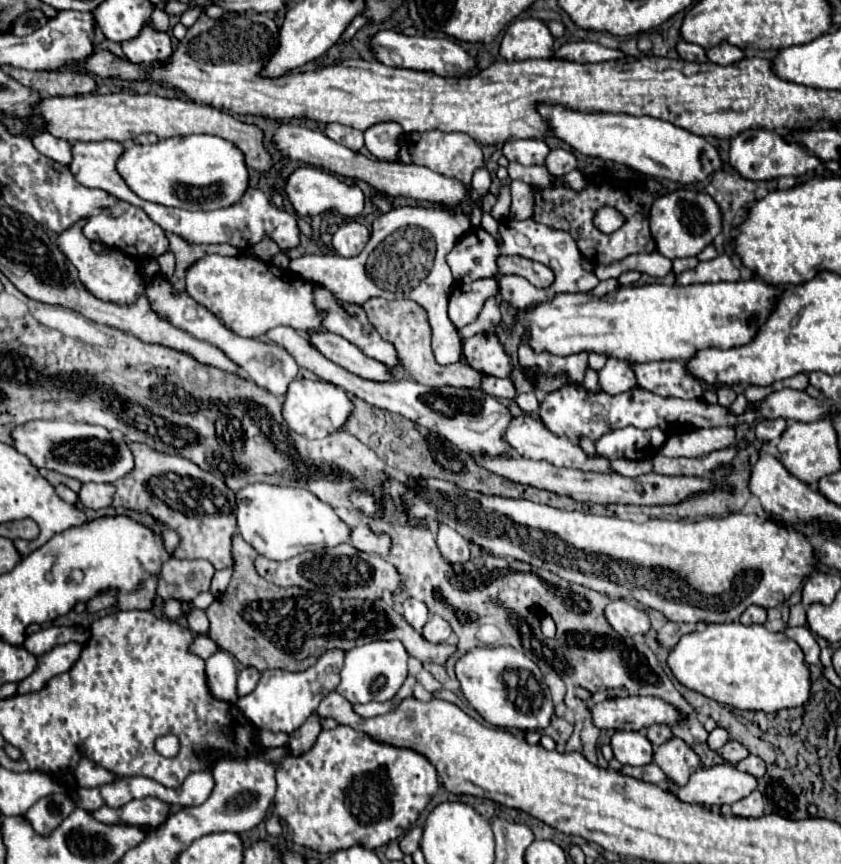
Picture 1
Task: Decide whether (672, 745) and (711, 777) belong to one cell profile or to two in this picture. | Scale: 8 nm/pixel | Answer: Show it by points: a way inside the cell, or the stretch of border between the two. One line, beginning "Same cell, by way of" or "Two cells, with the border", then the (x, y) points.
Two cells, with the border (668, 782), (672, 781), (672, 784), (675, 784), (679, 787), (685, 786), (688, 783), (690, 776), (694, 774), (695, 771), (701, 770), (704, 767)

